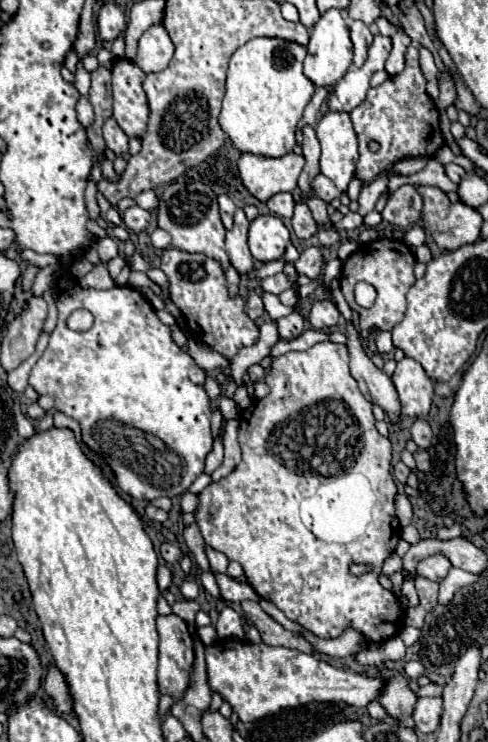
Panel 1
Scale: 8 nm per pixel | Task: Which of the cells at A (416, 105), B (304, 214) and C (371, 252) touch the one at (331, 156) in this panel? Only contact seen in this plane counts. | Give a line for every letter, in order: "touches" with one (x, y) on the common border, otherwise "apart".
A: touches (357, 142)
B: apart
C: apart

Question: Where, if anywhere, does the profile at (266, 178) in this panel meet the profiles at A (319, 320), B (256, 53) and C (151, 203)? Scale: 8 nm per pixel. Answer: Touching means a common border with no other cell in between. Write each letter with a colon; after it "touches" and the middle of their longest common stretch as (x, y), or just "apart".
A: apart
B: touches (267, 156)
C: apart

